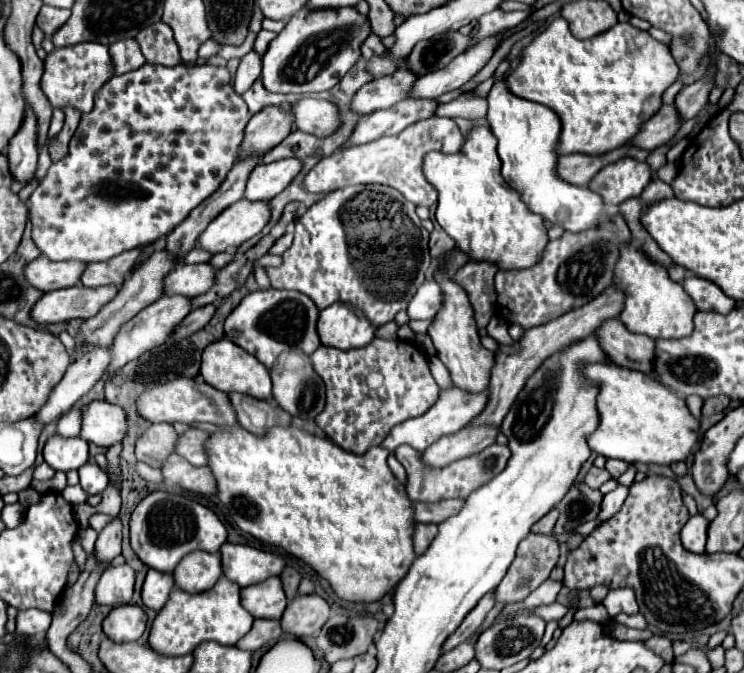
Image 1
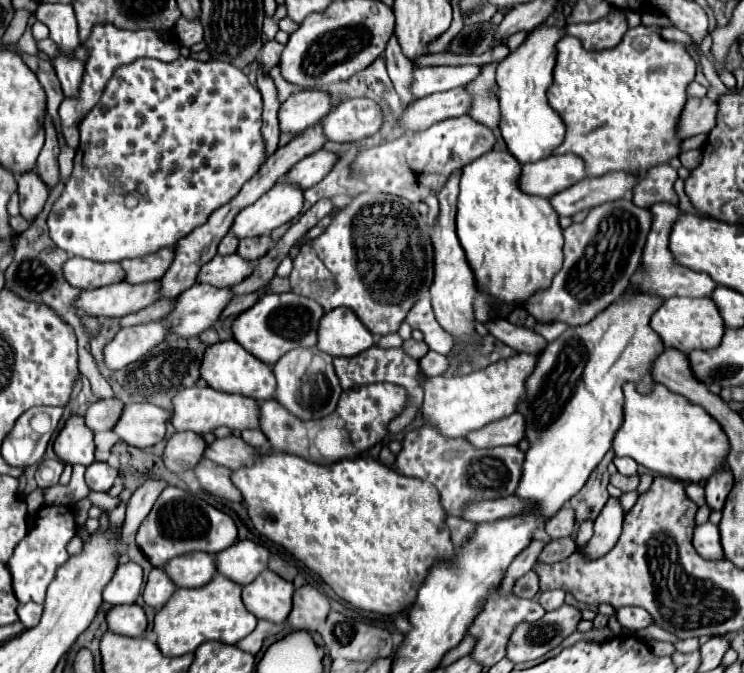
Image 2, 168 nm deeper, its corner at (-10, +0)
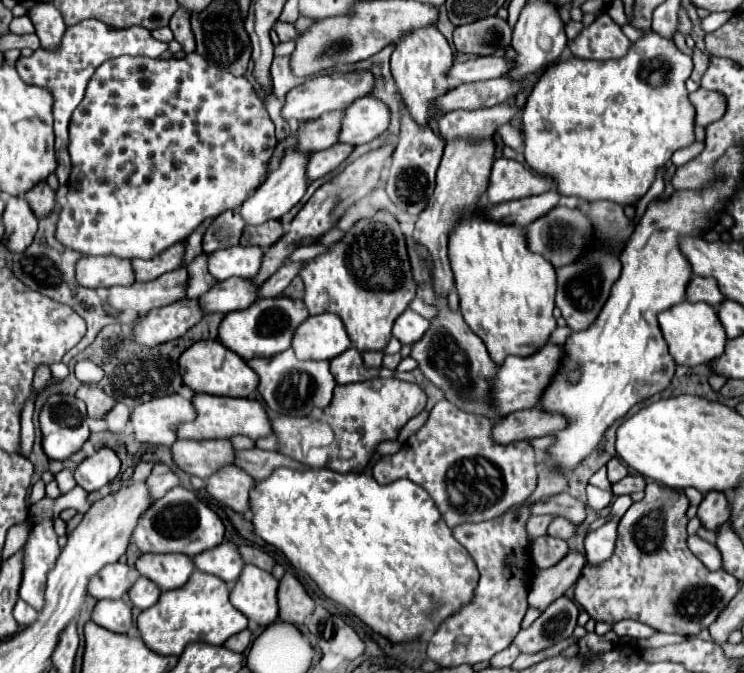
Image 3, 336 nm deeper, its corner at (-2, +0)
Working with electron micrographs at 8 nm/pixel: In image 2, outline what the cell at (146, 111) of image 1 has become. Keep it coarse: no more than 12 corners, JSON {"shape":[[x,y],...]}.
{"shape":[[136,59],[48,217],[70,257],[174,247],[264,155],[224,61]]}

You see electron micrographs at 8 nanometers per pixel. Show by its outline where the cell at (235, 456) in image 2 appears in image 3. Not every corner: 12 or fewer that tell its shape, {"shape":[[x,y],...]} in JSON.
{"shape":[[258,447],[236,451],[234,465],[252,479],[268,477],[276,467],[306,469],[278,451]]}

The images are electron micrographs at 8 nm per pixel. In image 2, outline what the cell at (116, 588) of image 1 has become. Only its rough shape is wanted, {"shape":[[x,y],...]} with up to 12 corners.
{"shape":[[134,561],[118,567],[104,589],[110,605],[136,603],[144,585]]}

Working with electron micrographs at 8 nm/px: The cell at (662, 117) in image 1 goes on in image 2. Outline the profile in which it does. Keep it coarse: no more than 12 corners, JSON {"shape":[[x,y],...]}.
{"shape":[[690,97],[678,135],[710,133],[718,103]]}

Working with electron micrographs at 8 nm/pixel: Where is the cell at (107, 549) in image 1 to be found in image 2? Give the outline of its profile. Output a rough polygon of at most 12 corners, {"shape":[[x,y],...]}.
{"shape":[[148,479],[130,497],[124,541],[136,535],[168,483]]}

